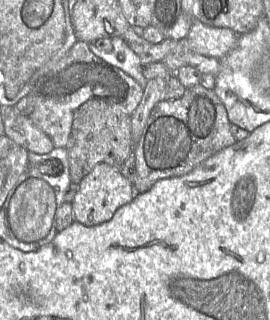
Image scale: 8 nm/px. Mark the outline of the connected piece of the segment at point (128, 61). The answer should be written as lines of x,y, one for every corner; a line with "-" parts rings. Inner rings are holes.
112,37
111,42
113,45
112,52
102,51
93,44
89,45
89,49
96,57
131,76
144,89
148,80
143,75
143,64
139,56
128,46
122,37

